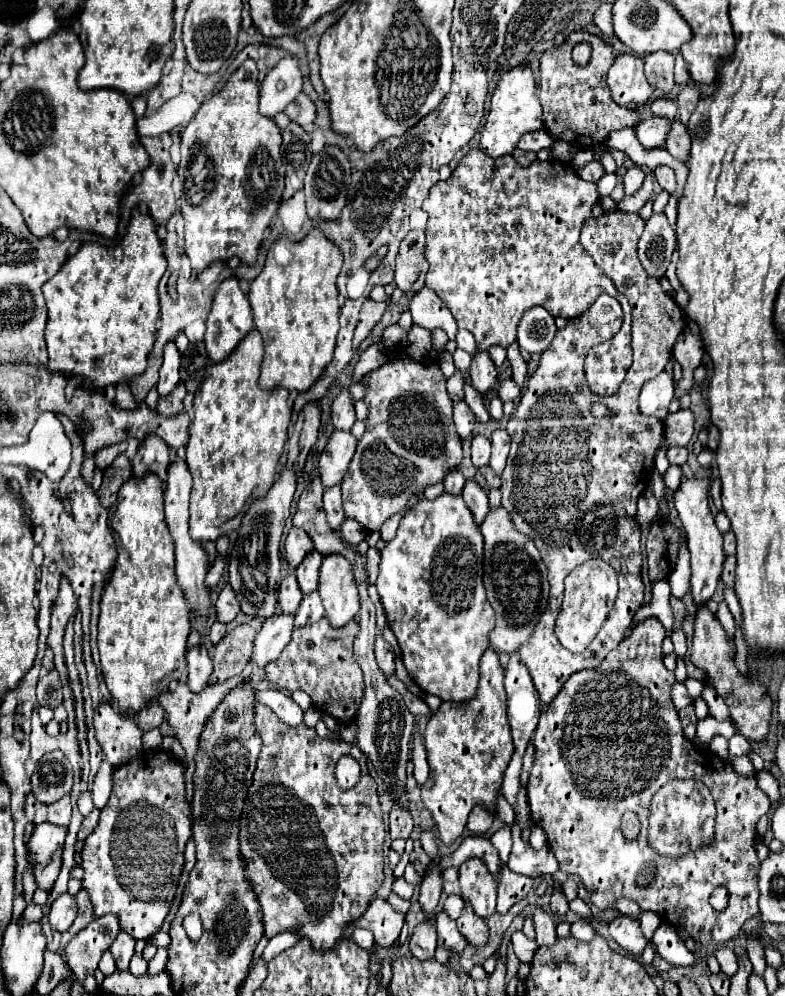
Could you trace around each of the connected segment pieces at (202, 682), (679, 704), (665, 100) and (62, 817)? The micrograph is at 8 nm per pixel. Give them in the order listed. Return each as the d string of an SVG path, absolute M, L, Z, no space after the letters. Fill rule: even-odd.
M201 644L187 650L187 672L189 672L187 686L193 694L201 692L209 684L213 664L211 664L211 658L209 658L207 650Z
M675 682L673 692L671 692L671 698L673 698L673 704L675 704L675 708L677 708L677 710L681 710L681 708L685 708L685 706L689 706L689 704L693 702L693 700L687 696L685 686L683 686L683 684L679 684L679 682Z
M659 96L651 102L651 112L655 116L665 116L665 118L675 118L677 116L677 106L669 96Z
M63 796L61 800L49 804L47 808L49 808L47 822L57 824L57 826L67 826L69 824L69 820L71 820L71 800L69 800L69 796Z

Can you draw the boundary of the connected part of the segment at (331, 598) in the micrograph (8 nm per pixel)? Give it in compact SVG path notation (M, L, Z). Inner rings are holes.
M329 554L323 558L319 594L325 616L333 628L343 628L359 612L359 594L353 568L341 554Z

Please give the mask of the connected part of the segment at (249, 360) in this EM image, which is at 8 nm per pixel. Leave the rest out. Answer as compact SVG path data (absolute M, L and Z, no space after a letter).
M251 330L225 360L207 368L207 378L195 392L195 420L189 426L187 442L187 464L193 474L189 504L193 540L217 540L221 534L231 534L239 528L241 520L233 518L245 510L251 498L265 496L277 476L291 408L285 388L273 388L273 392L259 388L263 355L261 334Z

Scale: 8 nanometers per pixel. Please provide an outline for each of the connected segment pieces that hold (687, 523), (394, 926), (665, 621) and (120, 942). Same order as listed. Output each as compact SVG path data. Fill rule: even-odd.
M687 480L681 482L681 486L675 492L675 508L679 512L679 518L683 522L683 530L685 536L689 534L689 554L691 554L691 592L693 592L693 600L697 604L705 604L713 592L717 590L719 578L721 578L721 566L725 560L725 552L723 552L723 538L719 528L715 526L713 514L709 510L709 500L707 500L707 488L709 488L709 480Z
M375 898L369 908L365 910L365 914L353 922L349 922L343 930L344 936L349 936L355 928L367 928L373 932L375 936L375 942L383 948L391 948L397 938L399 938L399 932L403 928L403 922L405 922L405 914L399 914L395 912L387 900L383 898Z
M657 578L657 580L653 582L653 586L657 586L657 590L653 592L651 604L643 606L643 608L635 614L633 624L637 624L639 620L645 620L645 618L649 618L649 616L657 616L657 618L661 620L661 624L663 624L665 630L669 632L669 630L671 630L671 624L673 624L673 612L671 612L671 608L669 608L669 592L671 592L669 582L667 582L667 578Z
M121 930L117 934L117 938L113 940L111 948L109 948L109 952L115 958L115 966L117 966L119 972L127 972L129 970L129 960L133 956L133 948L135 948L135 938Z

